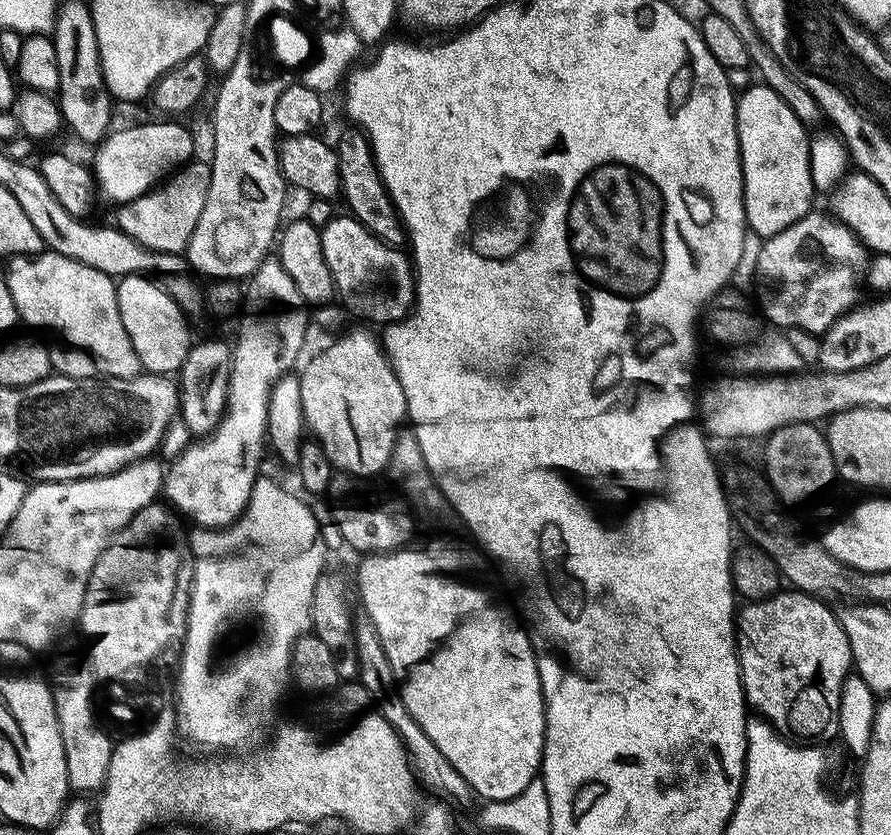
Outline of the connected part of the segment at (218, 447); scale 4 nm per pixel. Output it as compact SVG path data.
M231 399L225 411L225 417L202 442L193 443L181 457L173 461L165 475L164 494L169 500L192 521L197 527L206 530L222 530L231 527L248 508L253 487L259 480L260 468L264 454L268 452L269 399L236 400Z

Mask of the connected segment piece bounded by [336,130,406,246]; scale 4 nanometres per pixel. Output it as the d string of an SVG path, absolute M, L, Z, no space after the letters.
M352 131L341 138L336 148L336 156L340 159L340 187L343 203L348 203L347 211L362 221L384 244L403 245L406 240L406 229L401 224L400 215L388 196L384 179L376 169L376 159L372 157L371 143L363 132Z

